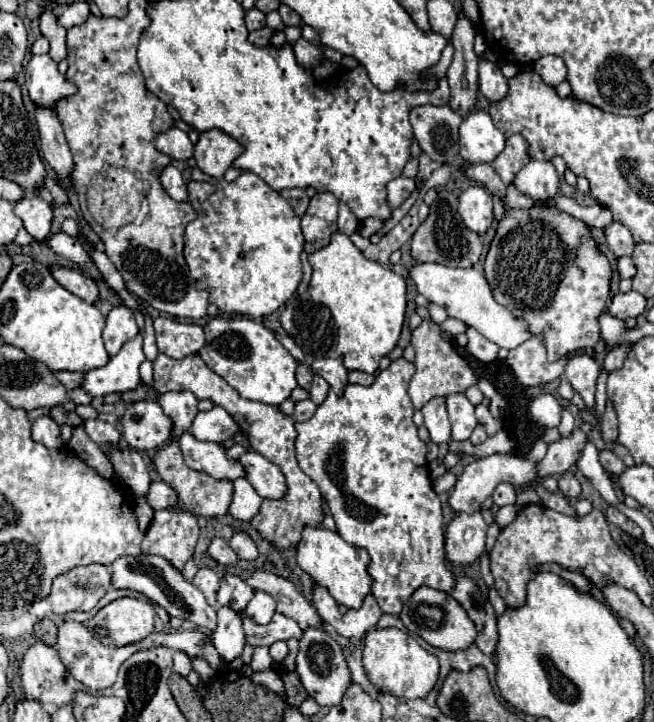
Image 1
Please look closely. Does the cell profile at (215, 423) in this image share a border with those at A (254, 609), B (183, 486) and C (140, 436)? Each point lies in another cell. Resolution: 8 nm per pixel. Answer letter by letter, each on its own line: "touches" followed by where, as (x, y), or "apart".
A: apart
B: apart
C: apart

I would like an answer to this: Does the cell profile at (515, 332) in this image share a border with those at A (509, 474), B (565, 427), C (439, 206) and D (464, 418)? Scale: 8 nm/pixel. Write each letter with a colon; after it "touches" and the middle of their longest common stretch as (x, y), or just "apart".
A: apart
B: apart
C: touches (446, 265)
D: apart

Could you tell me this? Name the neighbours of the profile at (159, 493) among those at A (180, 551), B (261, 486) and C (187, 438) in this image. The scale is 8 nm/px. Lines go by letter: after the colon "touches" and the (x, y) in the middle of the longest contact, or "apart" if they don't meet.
A: touches (168, 508)
B: apart
C: apart

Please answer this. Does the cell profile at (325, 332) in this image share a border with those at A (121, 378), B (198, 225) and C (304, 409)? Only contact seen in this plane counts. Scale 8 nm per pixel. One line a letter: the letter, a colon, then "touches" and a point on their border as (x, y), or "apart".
A: apart
B: touches (288, 300)
C: apart

